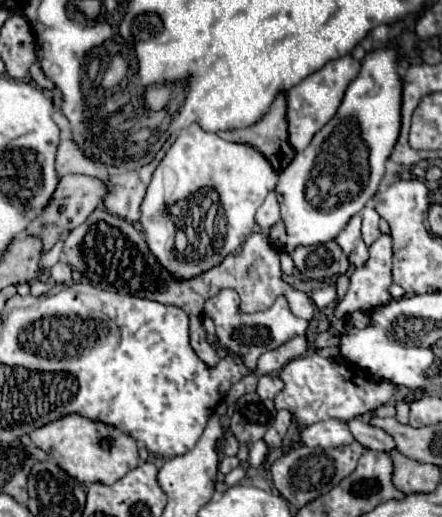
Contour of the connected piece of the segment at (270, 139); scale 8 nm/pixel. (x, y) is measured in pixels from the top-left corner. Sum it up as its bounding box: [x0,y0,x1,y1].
[218,95,294,171]

